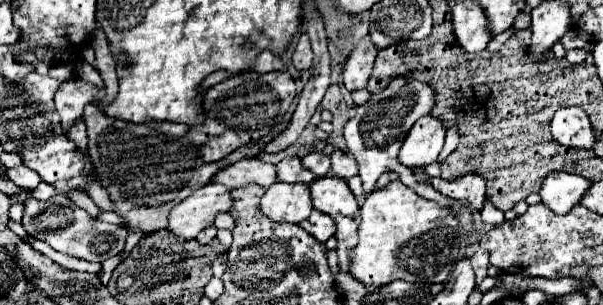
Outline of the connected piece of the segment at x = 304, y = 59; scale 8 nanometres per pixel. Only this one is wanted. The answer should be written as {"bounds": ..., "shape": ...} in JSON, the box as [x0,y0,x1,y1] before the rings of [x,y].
{"bounds":[291,35,313,69],"shape":[[[301,35],[299,39],[299,47],[295,47],[293,51],[293,57],[291,57],[295,69],[309,69],[311,67],[311,61],[313,61],[313,51],[311,51],[311,45],[309,45],[309,39],[307,35]]]}

